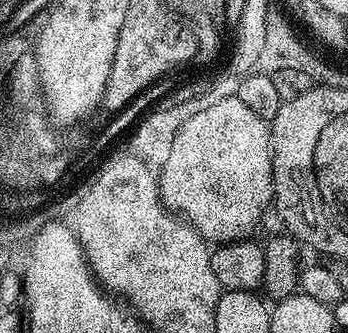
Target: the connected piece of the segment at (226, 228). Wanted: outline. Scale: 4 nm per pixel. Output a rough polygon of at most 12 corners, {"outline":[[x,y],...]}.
{"outline":[[237,97],[161,163],[167,209],[211,244],[272,205],[271,127]]}

